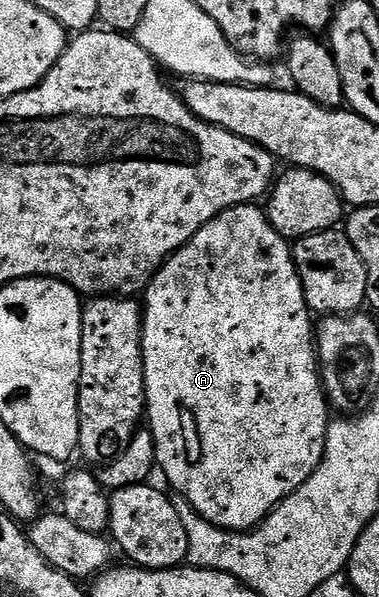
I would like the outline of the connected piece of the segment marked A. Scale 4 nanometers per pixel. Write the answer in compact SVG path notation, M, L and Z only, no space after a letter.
M254 203L238 204L235 208L226 208L217 218L213 218L201 230L197 230L197 234L193 234L190 242L184 248L178 248L174 256L170 256L166 264L159 269L151 278L151 283L146 285L145 293L147 297L141 300L141 311L143 313L143 381L147 387L145 393L145 420L149 425L149 431L153 442L155 443L155 464L163 471L163 476L176 489L178 495L183 496L189 502L189 506L193 506L193 510L197 514L201 514L201 518L207 520L215 527L223 528L225 531L231 532L249 532L262 524L263 520L272 512L272 510L280 504L287 496L291 496L299 489L305 481L313 474L313 470L317 470L317 466L323 461L325 454L325 438L327 437L327 426L329 423L329 401L327 393L323 390L323 377L319 374L319 365L317 363L317 349L315 346L315 332L313 331L313 313L307 307L307 299L303 293L301 286L301 278L295 269L293 259L293 248L286 236L283 236L267 221L267 213L262 207L256 206Z

